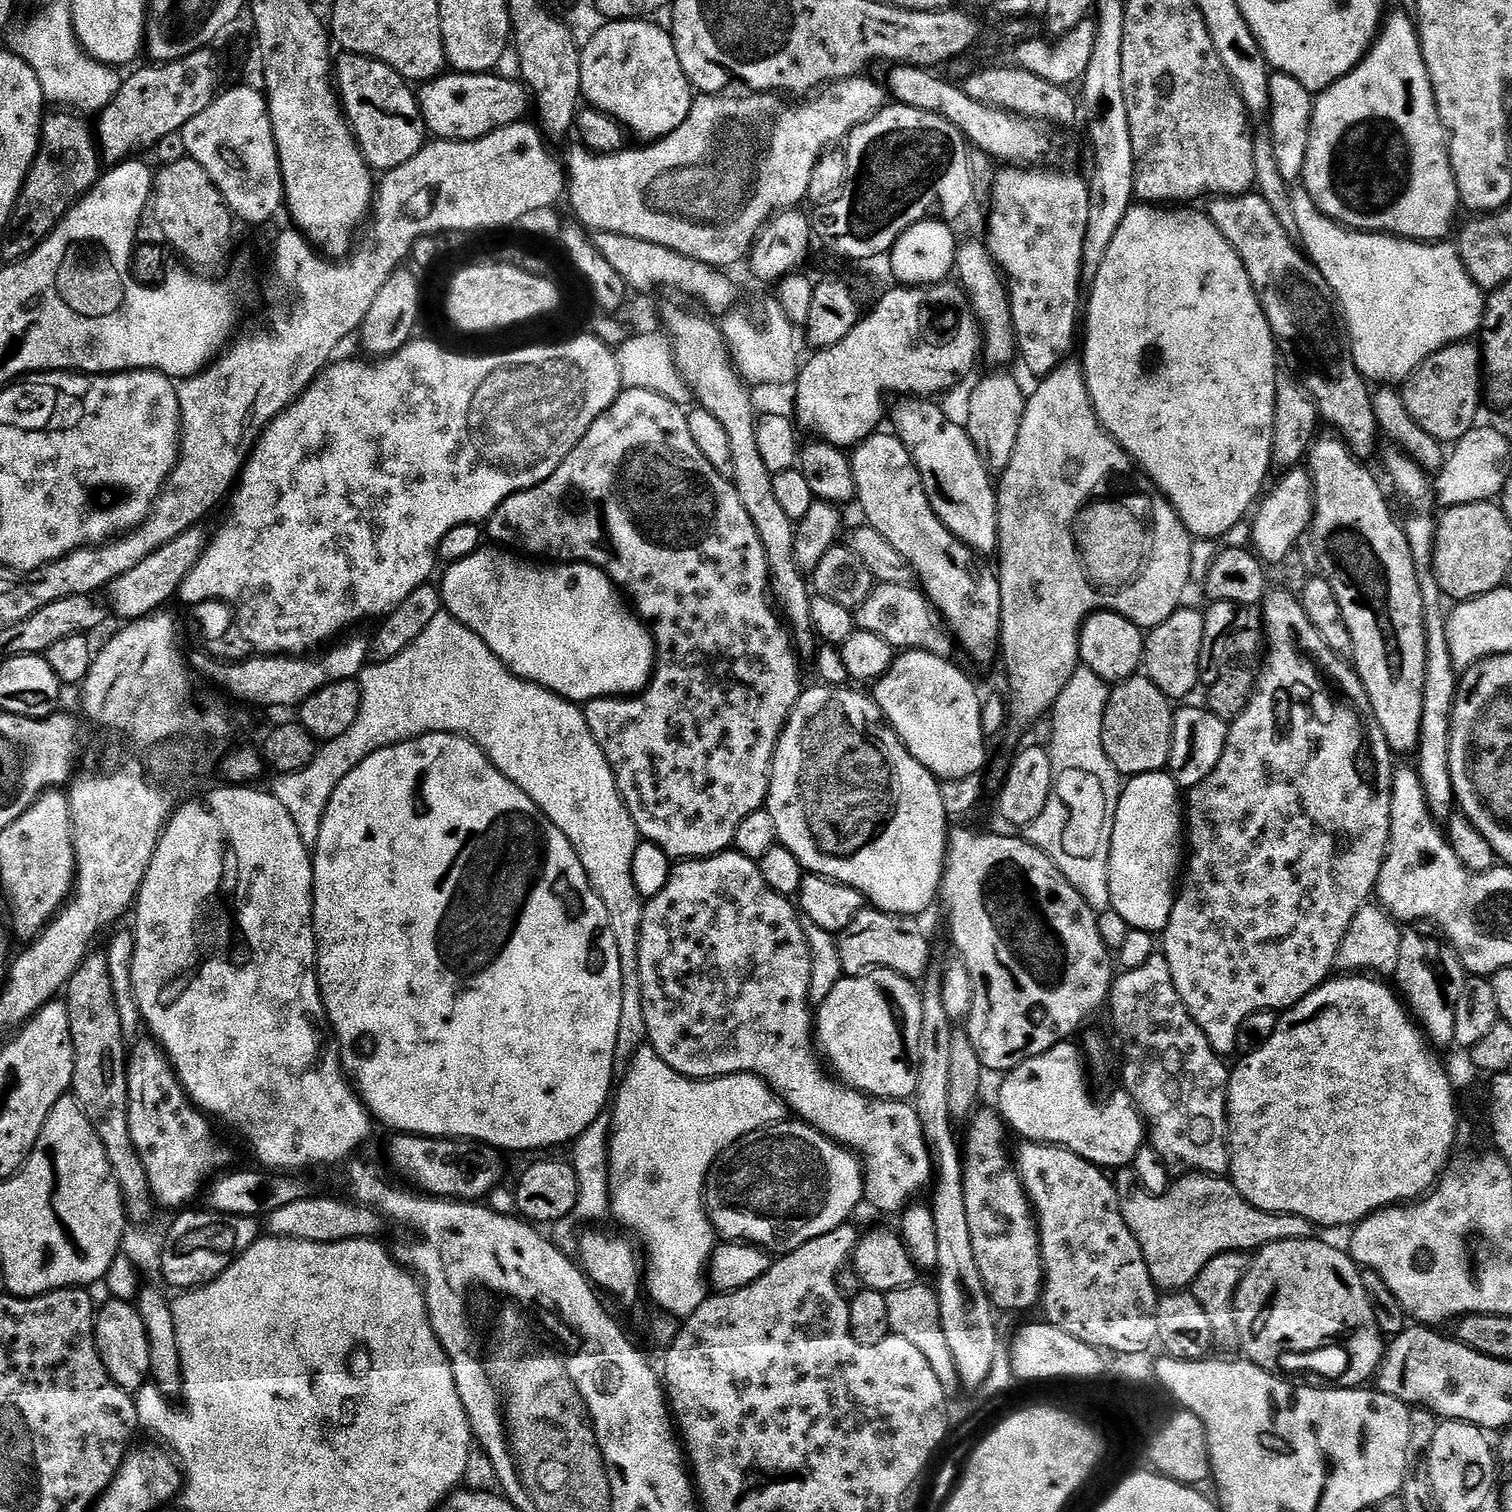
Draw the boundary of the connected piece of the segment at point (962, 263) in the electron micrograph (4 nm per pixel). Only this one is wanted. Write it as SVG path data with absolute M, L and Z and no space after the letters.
M983 239L968 240L959 245L956 249L955 275L958 283L969 300L972 301L972 310L976 313L986 339L982 344L982 356L986 361L996 364L992 366L1008 366L1017 355L1016 331L1012 328L1012 302L1008 295L1008 285L1001 269L988 252L987 243Z

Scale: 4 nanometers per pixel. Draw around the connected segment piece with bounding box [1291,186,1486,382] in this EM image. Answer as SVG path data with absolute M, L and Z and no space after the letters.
M1303 186L1293 187L1291 195L1301 235L1299 243L1334 290L1346 325L1348 347L1365 380L1403 382L1417 366L1426 362L1426 358L1438 354L1438 350L1467 341L1479 333L1480 325L1484 323L1486 292L1470 278L1455 243L1403 240L1383 232L1358 232L1329 218Z

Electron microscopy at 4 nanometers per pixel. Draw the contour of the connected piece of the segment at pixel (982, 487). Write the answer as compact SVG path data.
M912 398L909 404L901 408L891 409L890 424L895 435L910 450L910 454L916 463L918 474L924 483L926 494L930 498L930 506L934 506L934 514L942 518L942 522L954 534L964 546L973 548L981 557L995 553L1000 547L999 542L999 506L997 504L997 485L988 471L988 467L982 462L974 442L970 438L967 427L963 423L955 424L942 409L928 398Z

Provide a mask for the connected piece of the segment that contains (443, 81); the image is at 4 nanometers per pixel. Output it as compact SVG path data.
M449 71L435 80L419 85L420 113L424 119L425 129L438 140L477 140L499 128L511 124L519 124L530 112L530 92L519 79L507 80L504 76L496 76L492 72L457 72Z

